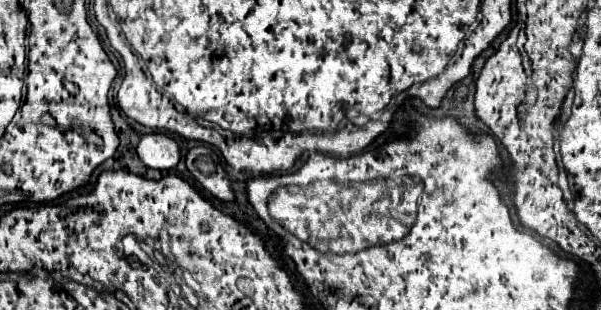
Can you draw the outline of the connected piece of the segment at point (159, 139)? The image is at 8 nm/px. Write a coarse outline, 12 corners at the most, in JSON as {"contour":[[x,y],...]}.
{"contour":[[165,133],[141,137],[137,155],[151,169],[173,169],[177,141]]}

